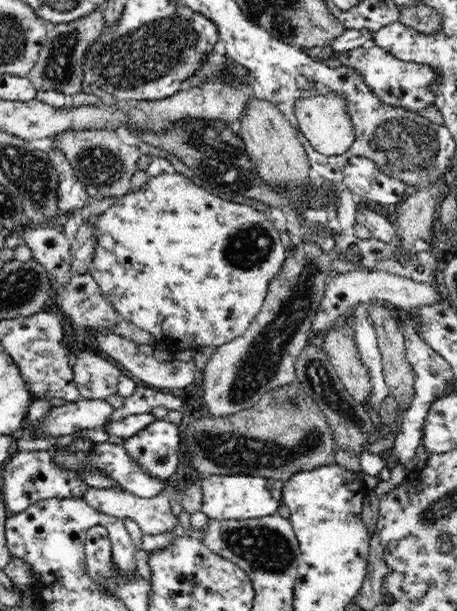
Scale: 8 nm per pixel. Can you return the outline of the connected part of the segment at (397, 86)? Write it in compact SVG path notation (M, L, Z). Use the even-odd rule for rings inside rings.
M369 44L351 51L335 52L333 56L327 57L323 62L329 66L346 64L347 67L355 68L357 72L361 72L362 78L369 84L374 94L387 104L397 103L404 108L418 112L434 103L435 96L430 87L438 76L436 71L428 65L401 61L393 52L382 47Z

